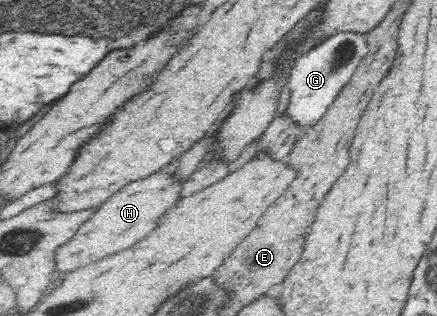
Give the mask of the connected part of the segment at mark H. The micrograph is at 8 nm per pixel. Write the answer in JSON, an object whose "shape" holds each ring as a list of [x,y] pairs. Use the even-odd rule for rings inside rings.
{"shape":[[[164,169],[158,175],[152,175],[148,179],[122,187],[122,191],[116,191],[110,199],[106,199],[106,203],[102,203],[94,211],[94,215],[90,215],[90,219],[86,219],[86,223],[78,227],[78,231],[74,233],[70,241],[62,243],[62,247],[54,251],[56,271],[68,273],[92,261],[104,259],[106,255],[114,255],[126,247],[132,247],[136,241],[148,235],[156,227],[156,219],[168,207],[174,205],[174,201],[178,199],[178,191],[180,191],[180,185],[172,183],[168,177],[168,171]]]}

